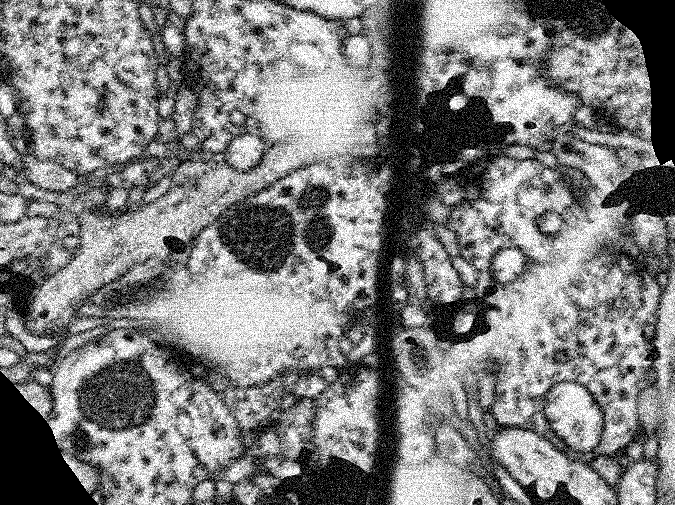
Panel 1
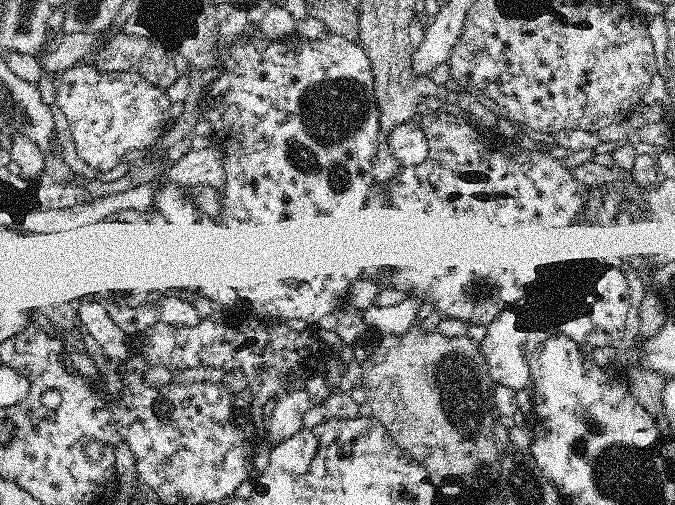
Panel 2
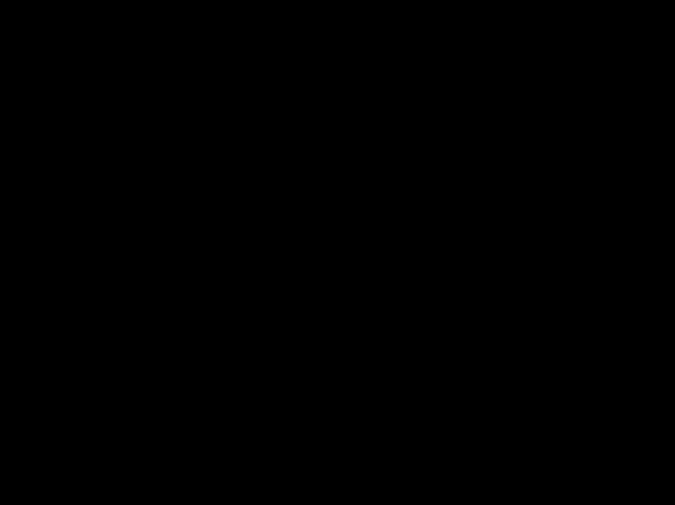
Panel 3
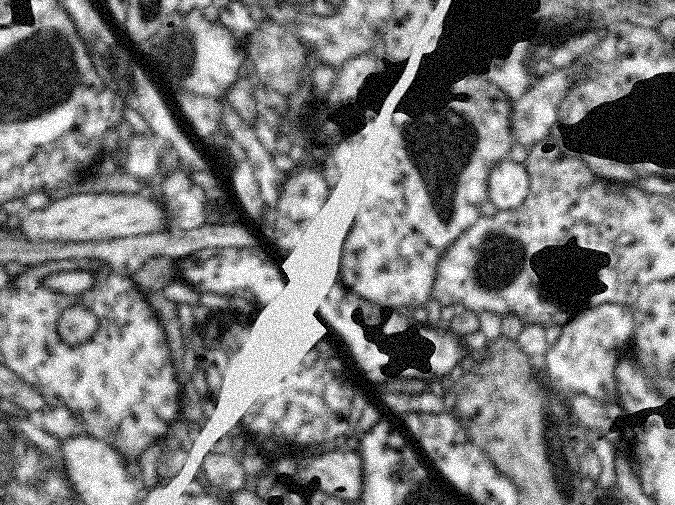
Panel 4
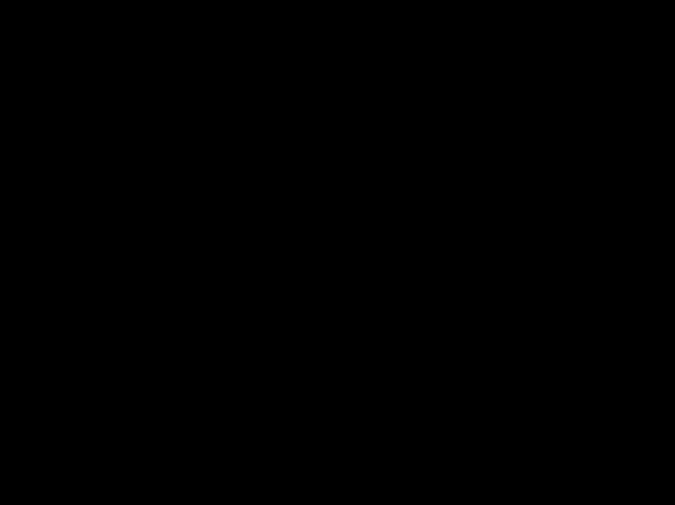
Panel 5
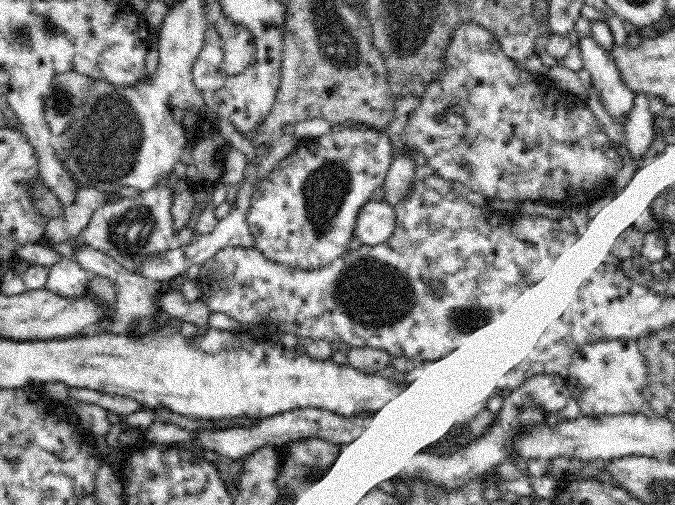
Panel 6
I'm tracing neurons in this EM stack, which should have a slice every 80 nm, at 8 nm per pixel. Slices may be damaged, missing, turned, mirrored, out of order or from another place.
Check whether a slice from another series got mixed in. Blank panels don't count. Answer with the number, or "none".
none

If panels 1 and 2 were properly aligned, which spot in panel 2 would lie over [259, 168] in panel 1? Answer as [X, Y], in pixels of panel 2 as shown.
[391, 149]

